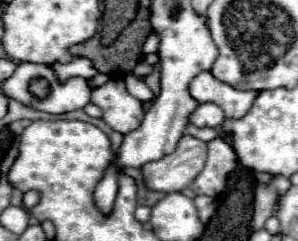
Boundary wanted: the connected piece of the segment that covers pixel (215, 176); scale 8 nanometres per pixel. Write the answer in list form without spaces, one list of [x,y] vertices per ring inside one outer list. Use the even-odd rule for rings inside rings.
[[[220,136],[208,142],[208,160],[204,170],[196,176],[190,190],[196,196],[218,198],[226,190],[226,180],[232,170],[238,166],[238,156],[234,148],[224,142]]]

